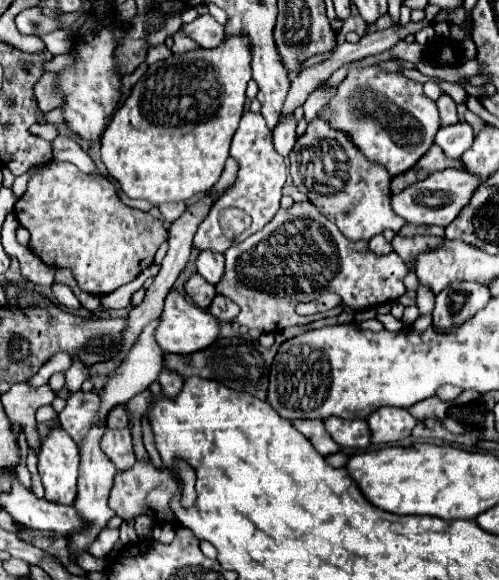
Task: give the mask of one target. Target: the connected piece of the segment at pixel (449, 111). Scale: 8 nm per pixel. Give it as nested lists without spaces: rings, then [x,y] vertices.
[[[443,94],[439,100],[437,100],[437,108],[439,108],[439,114],[441,114],[441,124],[443,126],[449,126],[449,124],[455,124],[457,122],[457,110],[455,110],[455,102]]]

